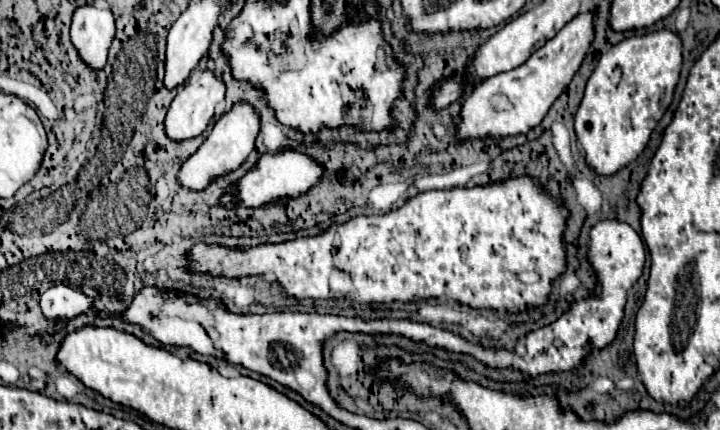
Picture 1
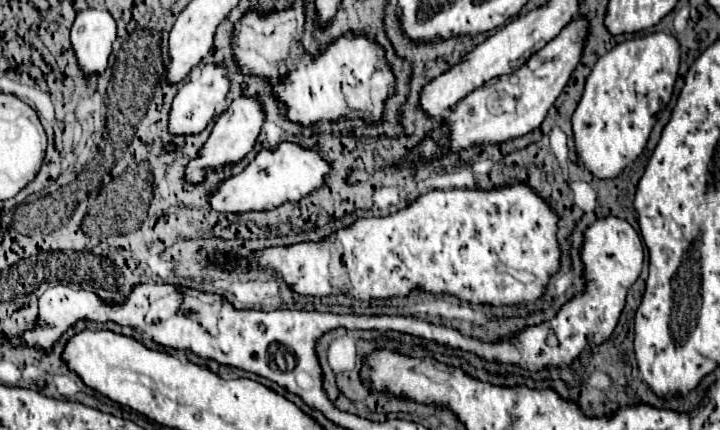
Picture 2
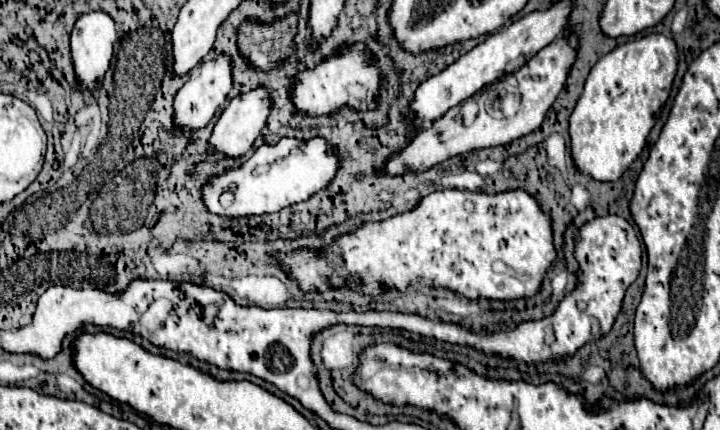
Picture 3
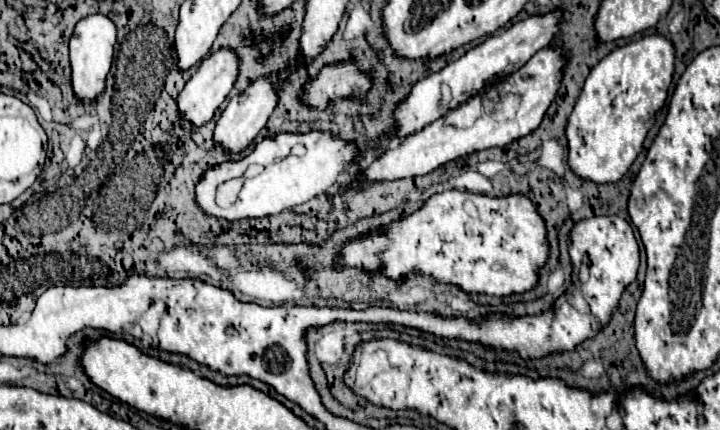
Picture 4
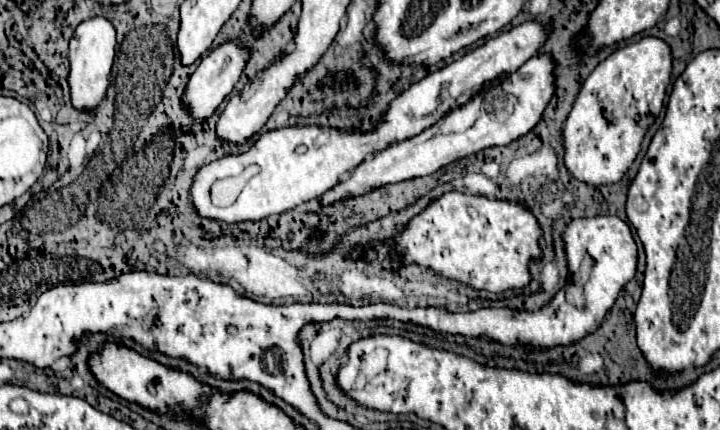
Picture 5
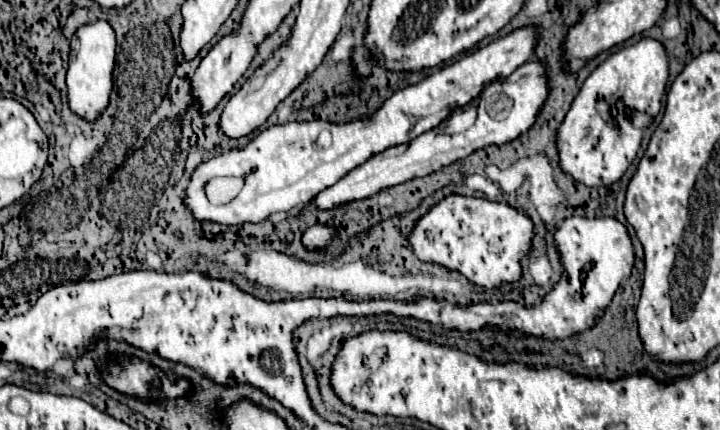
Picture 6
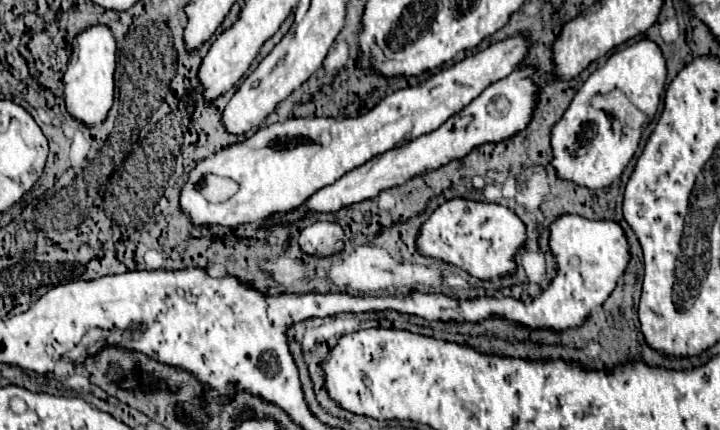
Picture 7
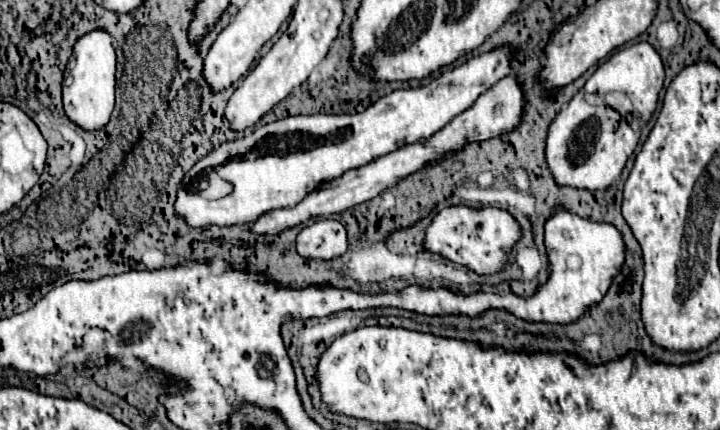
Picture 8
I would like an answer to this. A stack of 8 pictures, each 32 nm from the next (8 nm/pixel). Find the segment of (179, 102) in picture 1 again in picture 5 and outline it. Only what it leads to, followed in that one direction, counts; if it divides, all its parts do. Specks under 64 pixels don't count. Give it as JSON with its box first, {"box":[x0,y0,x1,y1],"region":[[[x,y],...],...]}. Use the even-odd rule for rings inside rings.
{"box":[182,42,248,122],"region":[[[224,42],[216,50],[212,50],[210,54],[206,54],[202,58],[200,66],[190,76],[190,80],[186,84],[186,90],[182,94],[182,106],[188,110],[188,114],[192,116],[194,122],[204,122],[216,112],[216,108],[224,102],[224,98],[236,86],[236,82],[238,82],[238,78],[244,70],[246,58],[248,58],[248,52],[242,46],[238,46],[236,42]]]}

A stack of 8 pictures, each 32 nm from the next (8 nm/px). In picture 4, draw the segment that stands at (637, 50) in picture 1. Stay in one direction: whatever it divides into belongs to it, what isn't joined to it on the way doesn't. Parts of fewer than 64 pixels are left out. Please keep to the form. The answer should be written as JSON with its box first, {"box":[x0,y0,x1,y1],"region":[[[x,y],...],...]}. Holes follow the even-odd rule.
{"box":[568,34,674,182],"region":[[[660,34],[644,36],[604,56],[588,74],[568,118],[570,168],[592,182],[618,182],[640,154],[654,114],[664,106],[674,74],[674,44]]]}

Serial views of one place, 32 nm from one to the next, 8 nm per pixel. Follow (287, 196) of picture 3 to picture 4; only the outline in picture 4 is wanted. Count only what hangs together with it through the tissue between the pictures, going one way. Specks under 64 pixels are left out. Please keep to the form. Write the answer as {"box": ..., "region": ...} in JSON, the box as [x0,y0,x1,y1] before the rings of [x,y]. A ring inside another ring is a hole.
{"box":[196,132,358,220],"region":[[[282,132],[276,134],[274,138],[264,136],[264,140],[252,150],[250,156],[238,162],[224,162],[216,168],[210,168],[196,186],[196,200],[206,214],[212,214],[216,218],[226,218],[226,220],[262,218],[262,216],[278,214],[284,208],[304,204],[310,198],[326,192],[336,182],[338,174],[358,160],[356,156],[358,156],[358,148],[354,144],[346,144],[344,140],[338,140],[322,132],[310,132],[310,134]],[[248,166],[258,166],[258,176],[248,176],[248,184],[242,186],[236,202],[230,208],[220,208],[216,204],[216,188],[224,180],[244,176]]]}

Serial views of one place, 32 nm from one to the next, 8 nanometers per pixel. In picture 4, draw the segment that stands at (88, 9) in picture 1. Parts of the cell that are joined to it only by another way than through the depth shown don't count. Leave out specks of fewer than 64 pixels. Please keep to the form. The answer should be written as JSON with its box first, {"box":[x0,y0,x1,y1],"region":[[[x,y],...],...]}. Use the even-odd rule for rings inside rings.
{"box":[70,14,116,100],"region":[[[104,14],[84,16],[70,38],[70,62],[72,62],[72,86],[78,100],[96,100],[104,92],[106,74],[110,72],[116,44],[116,26]]]}

